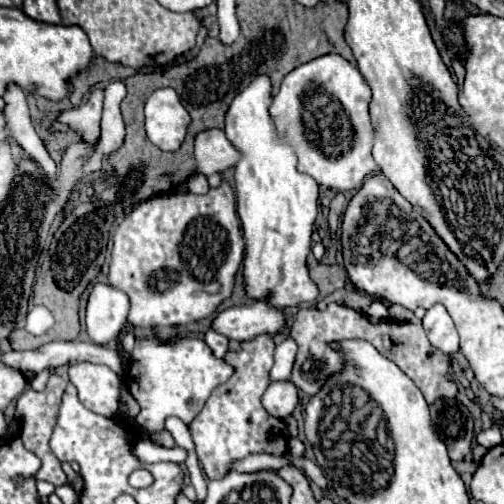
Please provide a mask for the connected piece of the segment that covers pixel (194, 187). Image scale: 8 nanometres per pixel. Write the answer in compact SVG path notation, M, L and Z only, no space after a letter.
M195 174L191 176L187 182L185 182L185 188L187 192L191 194L205 194L209 190L209 184L207 184L207 178L201 176L201 174Z

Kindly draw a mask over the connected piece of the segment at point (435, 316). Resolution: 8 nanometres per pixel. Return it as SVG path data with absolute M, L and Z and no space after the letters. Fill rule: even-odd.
M435 304L425 312L423 328L427 332L429 342L441 352L455 354L459 350L459 336L457 336L455 324L443 304Z

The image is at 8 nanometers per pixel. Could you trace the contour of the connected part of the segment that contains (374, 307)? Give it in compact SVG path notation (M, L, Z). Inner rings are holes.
M381 300L373 302L373 304L369 306L369 310L367 310L367 316L369 316L369 320L371 320L371 322L387 320L387 318L389 318L389 314L387 314L387 306L385 306L385 302L381 302Z

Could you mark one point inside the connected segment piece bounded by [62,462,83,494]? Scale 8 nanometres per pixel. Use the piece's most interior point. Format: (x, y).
(75, 478)

